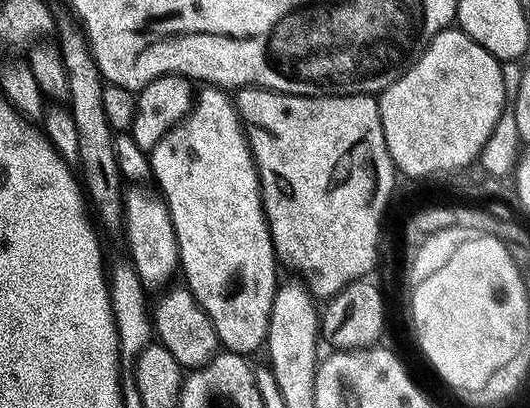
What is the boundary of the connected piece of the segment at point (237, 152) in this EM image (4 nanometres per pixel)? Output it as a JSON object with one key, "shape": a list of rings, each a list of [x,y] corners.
{"shape":[[[205,87],[196,94],[193,108],[190,109],[184,119],[172,129],[165,138],[158,143],[151,151],[151,177],[161,190],[160,196],[171,215],[171,223],[175,227],[177,236],[177,246],[181,263],[180,272],[185,272],[184,284],[193,293],[193,298],[203,307],[203,311],[211,319],[211,323],[217,332],[218,342],[228,352],[239,353],[242,355],[253,355],[257,348],[259,350],[266,344],[268,335],[269,316],[272,313],[273,296],[279,286],[277,279],[277,269],[279,262],[277,254],[273,251],[273,240],[269,234],[269,224],[265,221],[265,212],[261,206],[261,186],[257,180],[257,166],[253,163],[253,150],[249,148],[249,141],[245,137],[245,130],[241,128],[241,121],[237,118],[237,106],[234,98],[226,90],[220,87]]]}

